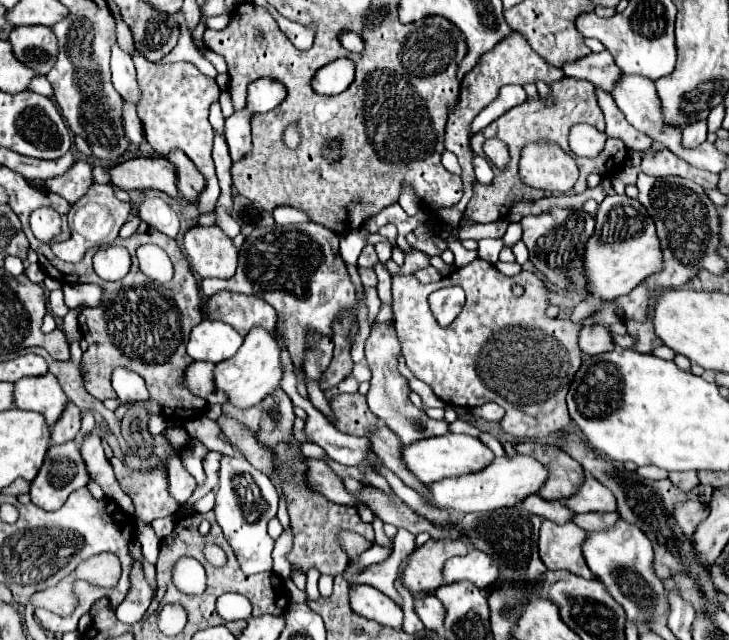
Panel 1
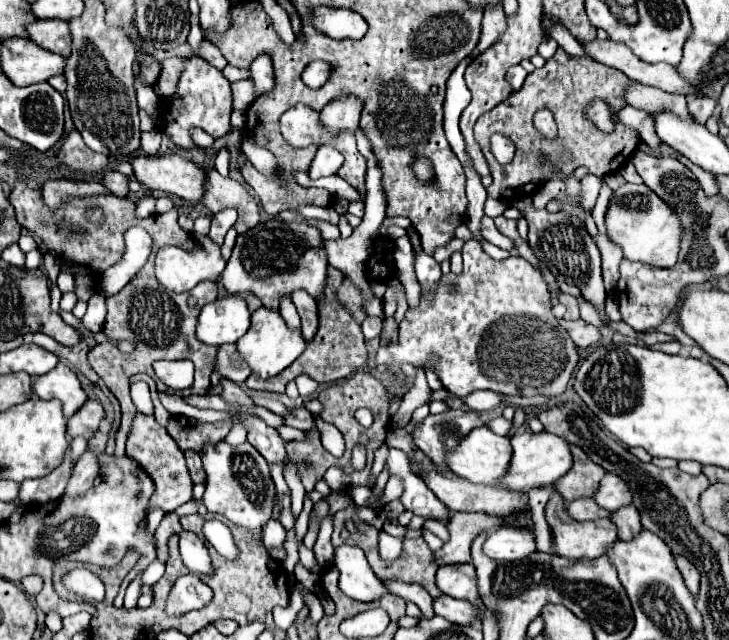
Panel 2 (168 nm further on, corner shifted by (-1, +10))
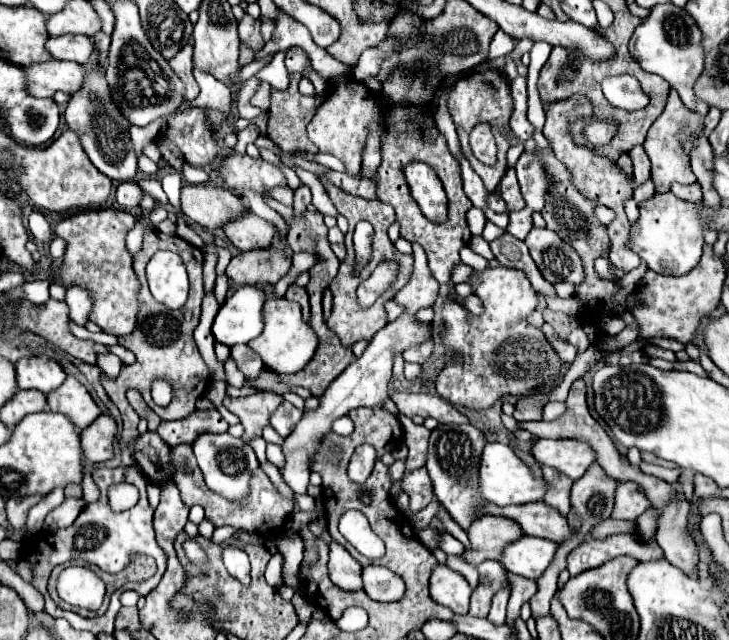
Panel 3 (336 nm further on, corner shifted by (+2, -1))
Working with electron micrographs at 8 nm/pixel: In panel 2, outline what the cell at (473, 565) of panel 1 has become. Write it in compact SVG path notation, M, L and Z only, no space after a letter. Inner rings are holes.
M498 528L488 534L482 552L492 560L520 560L536 550L534 536L522 528Z

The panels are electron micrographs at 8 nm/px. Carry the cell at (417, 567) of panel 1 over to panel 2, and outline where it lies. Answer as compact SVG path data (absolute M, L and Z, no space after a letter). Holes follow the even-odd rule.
M456 512L446 528L450 532L450 540L434 552L434 562L438 566L446 564L464 564L470 562L470 544L482 530L498 528L500 518L488 514L470 514L470 512Z

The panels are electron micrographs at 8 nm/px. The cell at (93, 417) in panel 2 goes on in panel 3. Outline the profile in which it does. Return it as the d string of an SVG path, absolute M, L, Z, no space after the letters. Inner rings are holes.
M101 415L99 419L95 419L87 429L81 431L81 445L83 445L85 457L91 463L113 459L115 435L117 435L117 423L113 417Z

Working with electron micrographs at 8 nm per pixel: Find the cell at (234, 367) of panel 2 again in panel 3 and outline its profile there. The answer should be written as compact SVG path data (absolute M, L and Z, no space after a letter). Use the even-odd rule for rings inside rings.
M237 345L231 347L231 355L237 361L239 369L245 373L245 377L257 377L259 371L263 369L261 359L257 359L257 355L253 355L253 351L249 351L249 345Z

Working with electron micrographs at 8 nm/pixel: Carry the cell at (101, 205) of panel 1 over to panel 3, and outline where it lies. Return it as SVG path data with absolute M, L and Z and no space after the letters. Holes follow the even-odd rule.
M125 181L117 187L117 203L123 209L133 209L139 207L143 199L143 189L135 181Z

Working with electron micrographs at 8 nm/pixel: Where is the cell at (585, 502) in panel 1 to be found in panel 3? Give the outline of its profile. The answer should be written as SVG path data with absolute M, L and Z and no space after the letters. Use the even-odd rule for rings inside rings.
M633 481L619 483L617 495L615 495L615 509L611 517L613 519L637 519L649 505L651 505L649 499L641 491L641 487L637 487L637 483Z

